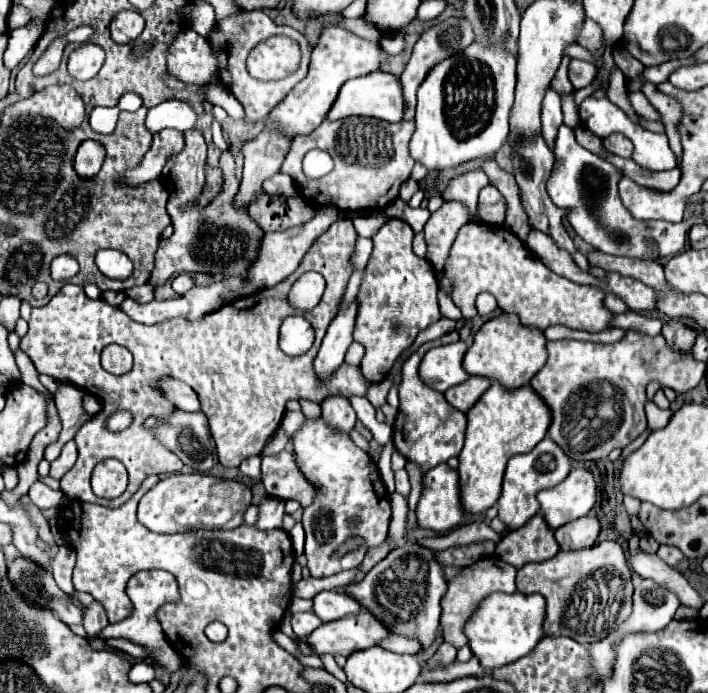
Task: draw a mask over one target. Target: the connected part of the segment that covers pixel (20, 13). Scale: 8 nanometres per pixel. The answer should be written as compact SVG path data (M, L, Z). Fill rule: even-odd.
M14 6L8 18L10 18L8 26L10 26L10 30L14 30L14 28L20 28L20 26L26 26L32 20L32 12L24 12L24 8Z

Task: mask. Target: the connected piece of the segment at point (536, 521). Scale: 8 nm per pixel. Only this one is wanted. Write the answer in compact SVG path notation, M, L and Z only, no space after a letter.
M536 514L528 520L528 526L504 534L496 546L496 556L520 568L526 562L544 562L556 556L558 550L560 546L554 538L554 530L544 522L542 514Z

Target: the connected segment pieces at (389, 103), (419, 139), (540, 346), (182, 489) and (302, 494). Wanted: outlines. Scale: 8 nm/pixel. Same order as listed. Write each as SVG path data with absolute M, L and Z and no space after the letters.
M372 72L368 76L360 76L356 80L350 80L344 84L344 90L340 90L340 98L336 98L336 106L328 112L330 120L340 120L348 116L374 116L386 122L402 122L404 118L404 94L402 84L394 74L388 72Z
M470 44L468 50L454 54L452 58L440 62L432 68L428 78L418 90L416 108L416 132L410 140L410 156L420 162L428 172L448 170L462 166L470 160L488 160L502 148L510 132L510 112L514 106L514 86L516 86L516 60L504 50L484 50L484 46Z
M502 312L500 316L488 320L474 336L474 344L464 356L464 368L468 374L486 376L490 380L502 382L506 388L520 388L532 380L532 376L546 364L546 336L540 328L522 326L516 314Z
M174 474L160 480L148 490L138 504L138 520L154 532L174 534L180 530L234 530L242 526L244 512L252 504L252 492L246 484L234 480L220 480L208 474Z
M282 450L274 456L262 456L262 484L266 492L282 500L298 500L302 508L316 500L316 486L302 474L294 452Z

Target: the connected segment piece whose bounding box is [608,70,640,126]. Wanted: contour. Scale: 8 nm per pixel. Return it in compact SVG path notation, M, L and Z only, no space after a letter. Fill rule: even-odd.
M614 70L614 72L612 72L612 76L610 76L608 98L610 98L610 102L614 102L618 108L622 108L634 124L638 124L638 126L640 126L640 120L638 120L638 116L636 116L636 112L634 112L634 108L632 108L630 100L628 100L628 92L626 92L624 82L626 82L626 76L624 76L620 70Z

